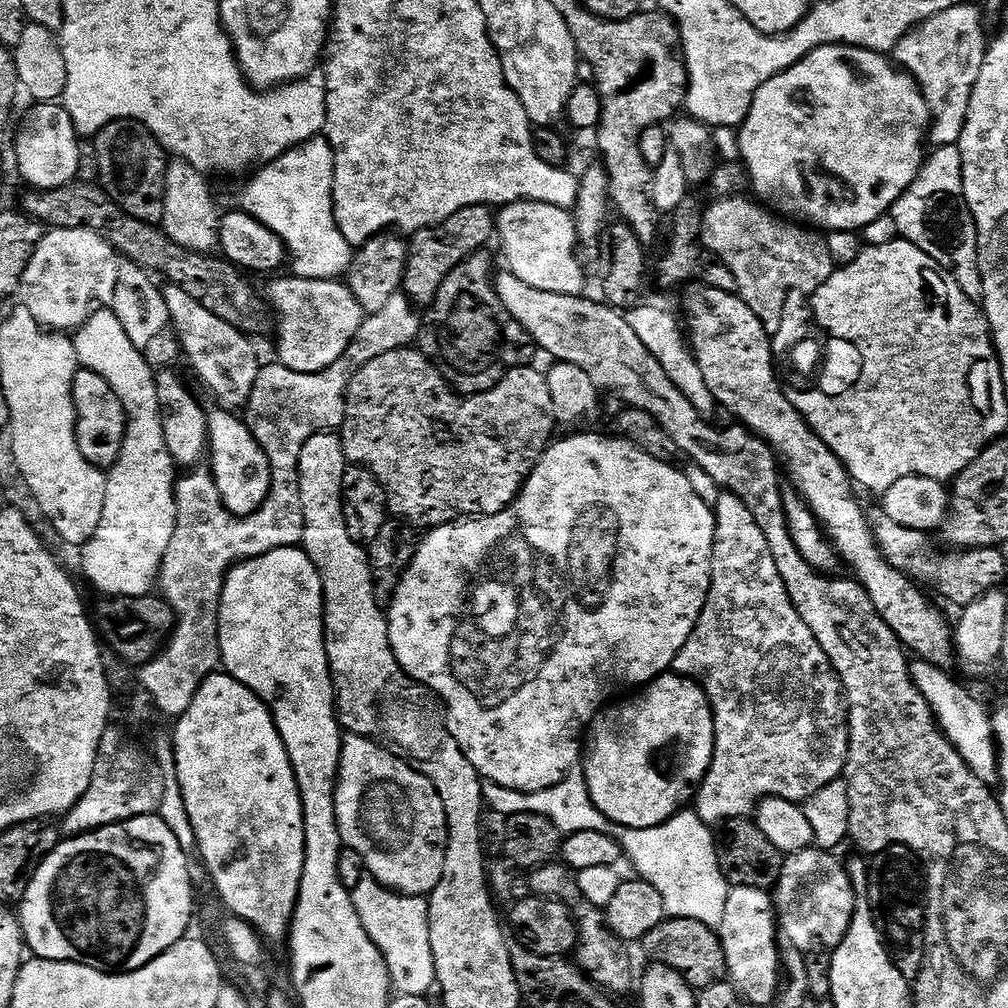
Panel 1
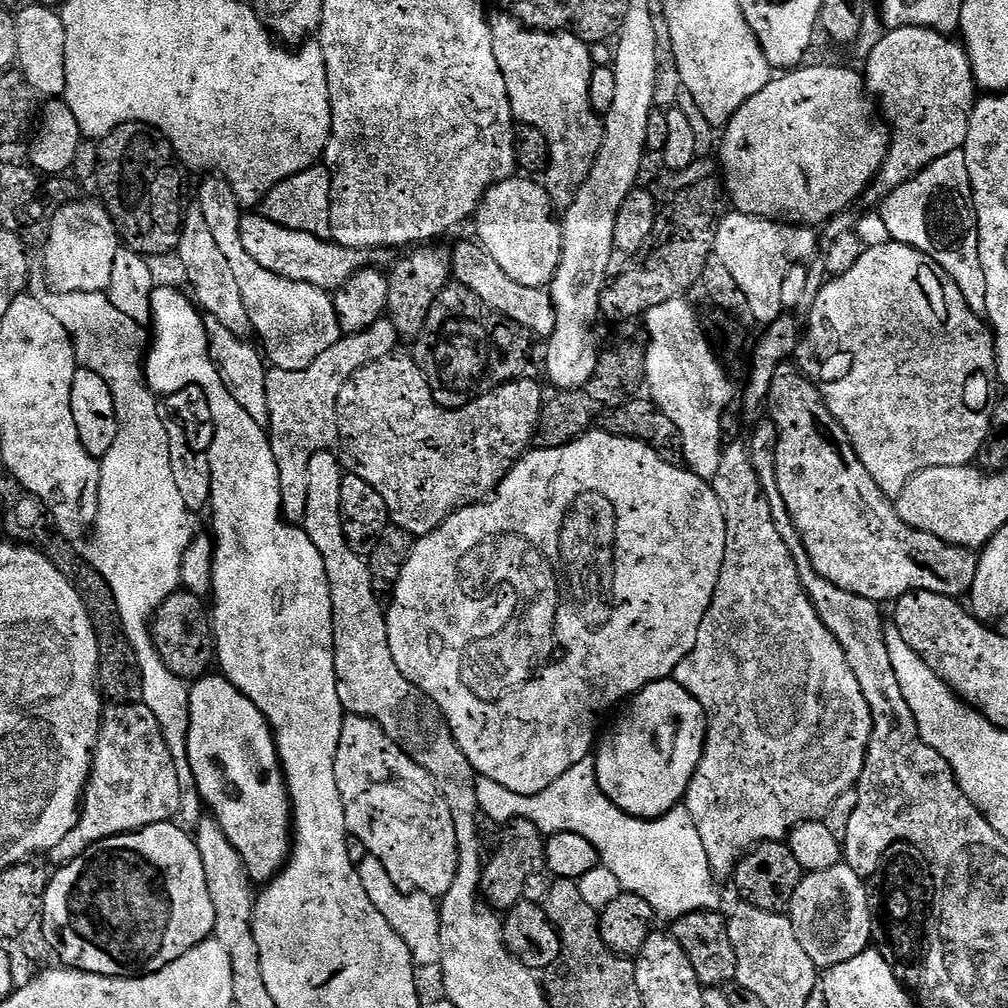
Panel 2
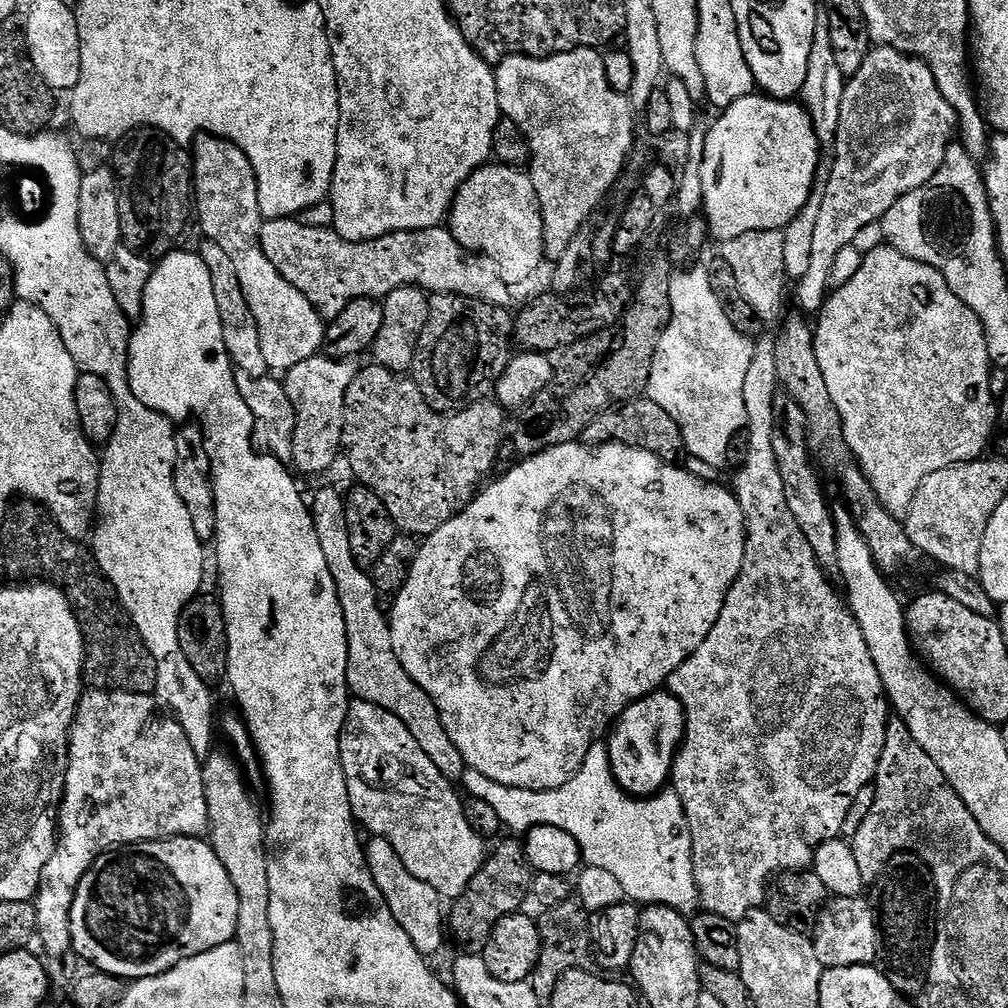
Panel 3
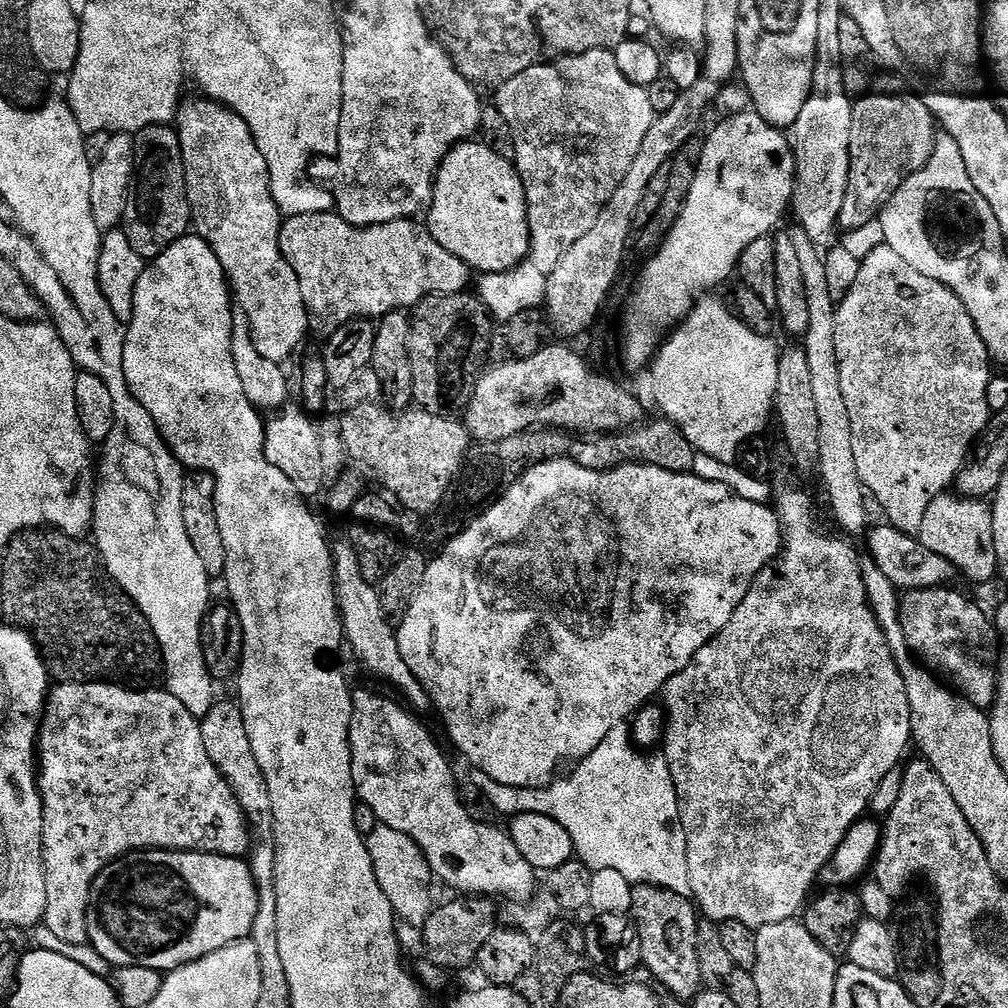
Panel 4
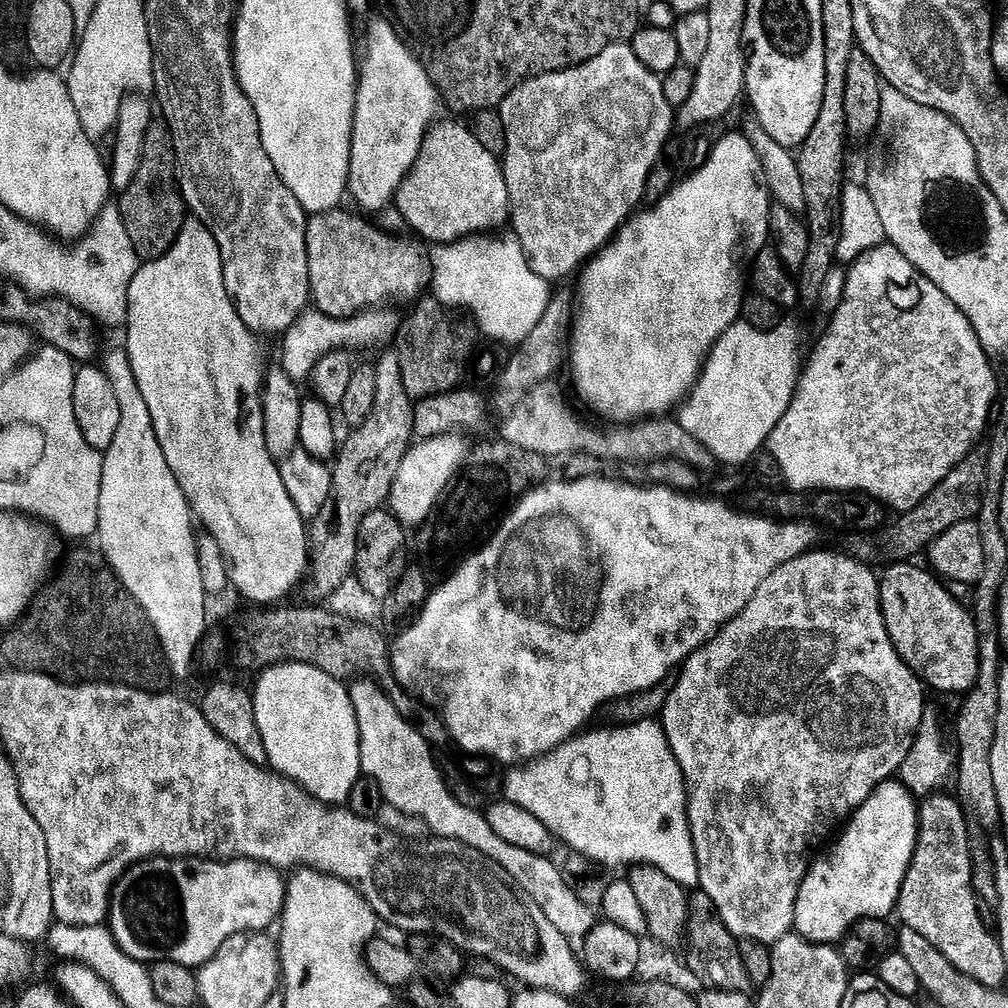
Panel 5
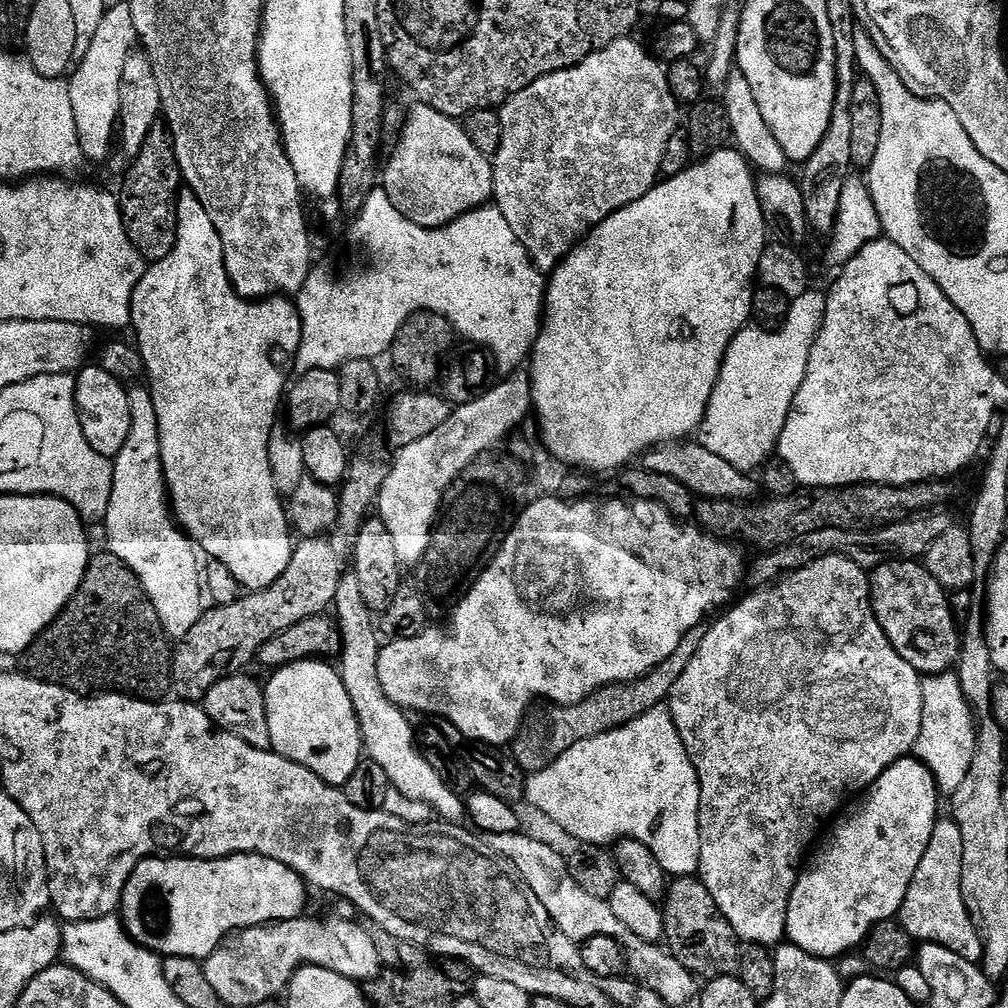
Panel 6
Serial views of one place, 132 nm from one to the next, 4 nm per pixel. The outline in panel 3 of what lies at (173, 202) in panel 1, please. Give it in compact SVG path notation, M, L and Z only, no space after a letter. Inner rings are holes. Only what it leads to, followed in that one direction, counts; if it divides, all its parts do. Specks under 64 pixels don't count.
M205 239L204 245L198 248L202 262L206 262L206 270L210 270L210 278L214 282L214 299L218 302L218 318L222 318L222 338L226 342L226 350L230 354L233 365L239 371L251 376L266 376L270 370L266 366L266 358L262 355L262 346L258 338L258 322L254 322L254 314L246 302L246 294L242 294L242 282L238 282L238 270L234 270L234 262L230 262L230 254L222 250L213 240Z

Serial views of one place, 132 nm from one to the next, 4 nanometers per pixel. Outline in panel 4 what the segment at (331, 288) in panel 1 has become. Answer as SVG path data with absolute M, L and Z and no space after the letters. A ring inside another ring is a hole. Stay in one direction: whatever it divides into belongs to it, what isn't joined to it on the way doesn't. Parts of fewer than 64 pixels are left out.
M207 98L199 99L200 100L185 99L180 107L177 108L174 119L174 127L178 134L180 149L182 150L184 181L186 182L188 205L192 207L191 227L194 229L195 235L201 236L201 238L210 246L210 250L214 250L218 262L224 267L226 283L230 289L231 295L234 297L235 307L239 309L244 319L248 321L248 325L252 328L254 346L258 346L258 354L262 354L262 358L266 358L270 362L280 364L281 362L284 362L284 359L286 359L300 343L303 342L304 335L309 335L310 329L308 327L308 311L300 297L300 287L296 281L296 276L288 269L288 263L285 262L284 256L280 252L280 226L282 223L282 214L278 210L278 206L272 197L270 182L268 181L266 158L262 158L262 150L258 150L258 146L254 142L254 138L246 126L246 122L242 122L242 118L237 115L236 112L224 107L222 104L216 103L215 100L209 100Z

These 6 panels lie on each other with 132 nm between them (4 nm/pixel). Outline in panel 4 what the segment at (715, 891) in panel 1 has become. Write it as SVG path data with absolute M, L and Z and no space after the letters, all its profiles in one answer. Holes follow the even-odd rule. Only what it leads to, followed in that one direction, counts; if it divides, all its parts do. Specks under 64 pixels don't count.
M621 726L610 730L610 734L598 742L596 749L573 768L576 769L569 776L561 775L543 788L502 786L479 770L471 773L473 776L470 776L470 782L482 790L493 809L499 815L501 812L505 818L518 814L546 814L546 818L554 818L554 822L558 822L558 826L564 827L566 834L570 834L575 855L587 868L618 870L618 874L622 874L622 878L626 878L633 886L653 884L674 890L674 894L691 897L686 834L680 825L680 807L674 778L663 755L649 754L637 748L632 742L631 731Z

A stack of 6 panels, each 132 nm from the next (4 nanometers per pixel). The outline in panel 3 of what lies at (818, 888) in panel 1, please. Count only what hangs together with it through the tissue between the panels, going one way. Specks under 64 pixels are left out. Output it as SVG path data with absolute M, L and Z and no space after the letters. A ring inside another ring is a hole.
M838 896L825 907L815 929L814 943L818 962L825 968L837 968L838 966L858 966L859 964L875 965L876 955L882 952L882 928L878 923L878 912L872 908L860 896Z

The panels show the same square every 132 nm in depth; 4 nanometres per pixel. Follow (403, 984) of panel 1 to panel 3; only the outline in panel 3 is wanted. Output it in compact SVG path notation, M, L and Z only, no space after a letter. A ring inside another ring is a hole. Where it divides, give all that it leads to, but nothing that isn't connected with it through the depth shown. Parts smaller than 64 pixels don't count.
M373 836L366 845L366 855L370 874L378 890L382 890L382 898L386 906L390 906L390 914L394 914L394 918L398 918L398 926L402 926L402 930L410 934L410 942L414 942L416 949L425 958L432 958L443 946L444 936L446 940L446 904L438 890L434 890L434 886L426 886L422 878L414 878L414 874L410 874L410 870L402 866L402 858L398 858L394 846L390 846L390 842L380 836Z

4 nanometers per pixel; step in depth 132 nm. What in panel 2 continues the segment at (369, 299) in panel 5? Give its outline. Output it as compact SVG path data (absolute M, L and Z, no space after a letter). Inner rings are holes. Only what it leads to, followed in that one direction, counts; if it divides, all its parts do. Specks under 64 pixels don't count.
M256 214L245 215L240 222L242 244L246 246L246 252L250 254L250 258L254 258L258 266L277 272L287 280L302 282L310 288L321 288L326 293L334 294L362 269L388 266L394 260L393 253L387 248L347 248L337 244L331 238L315 236L293 228L284 228L263 214L252 215ZM468 240L461 242L457 248L451 249L452 253L452 276L455 283L466 286L486 306L493 308L495 312L501 312L506 318L518 322L530 334L538 335L541 338L551 336L556 328L556 308L552 305L552 293L544 288L535 288L534 286L522 286L522 282L514 282L498 262L488 253L478 242L472 244Z

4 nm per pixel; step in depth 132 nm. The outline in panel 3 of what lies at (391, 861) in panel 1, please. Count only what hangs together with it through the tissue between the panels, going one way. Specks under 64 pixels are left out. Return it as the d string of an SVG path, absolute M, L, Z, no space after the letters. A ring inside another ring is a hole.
M353 699L348 706L344 733L340 735L340 761L346 774L352 815L359 827L368 828L373 836L390 842L398 858L402 858L402 866L406 866L414 878L422 878L426 886L434 886L445 901L457 900L484 865L486 840L473 830L470 822L466 822L461 793L456 793L452 789L455 788L453 781L443 776L438 766L426 758L426 750L414 742L414 734L410 734L394 714L365 700Z

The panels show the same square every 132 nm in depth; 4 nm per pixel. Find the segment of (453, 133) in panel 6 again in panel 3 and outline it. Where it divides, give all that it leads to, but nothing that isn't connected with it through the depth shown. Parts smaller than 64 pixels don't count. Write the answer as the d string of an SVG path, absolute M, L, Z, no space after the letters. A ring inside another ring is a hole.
M489 162L470 178L456 192L450 209L450 231L454 239L472 252L481 256L489 256L500 268L502 278L509 286L516 286L528 280L546 260L544 254L544 219L540 213L538 194L534 190L534 182L527 171L508 168L499 162Z

